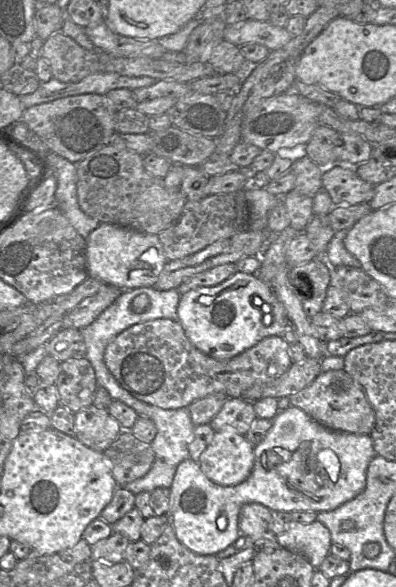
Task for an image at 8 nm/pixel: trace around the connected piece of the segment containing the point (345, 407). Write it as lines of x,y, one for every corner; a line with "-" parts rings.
343,369
321,372
310,385
289,399
291,406
305,411
315,421
337,432
370,435
375,426
374,410
365,393

